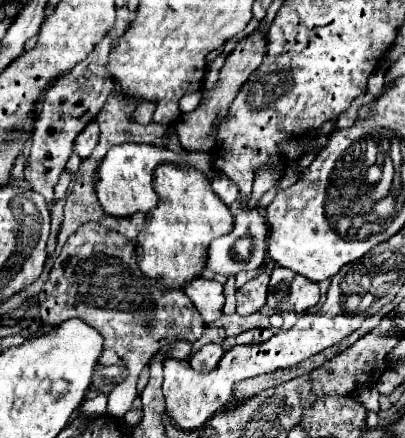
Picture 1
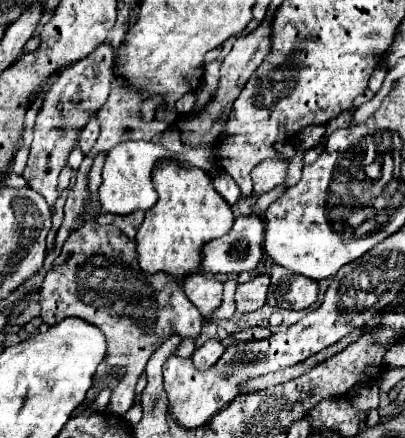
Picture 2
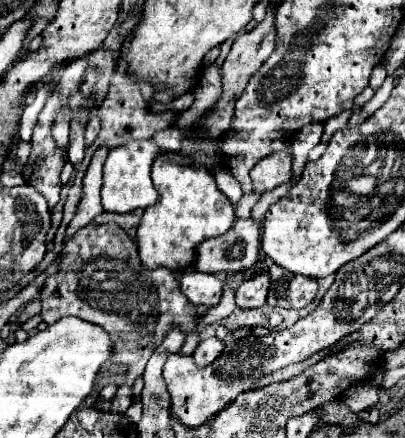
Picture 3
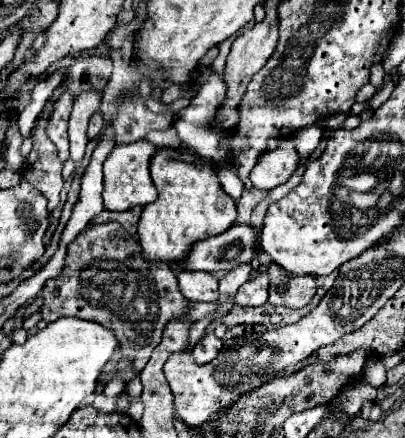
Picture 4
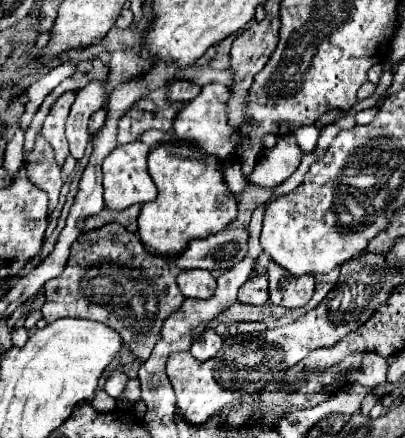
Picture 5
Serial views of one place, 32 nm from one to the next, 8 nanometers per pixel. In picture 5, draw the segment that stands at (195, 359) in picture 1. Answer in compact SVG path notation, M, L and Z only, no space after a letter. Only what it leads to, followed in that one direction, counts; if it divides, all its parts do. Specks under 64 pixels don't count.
M204 330L204 334L192 344L190 352L198 362L206 362L218 354L218 350L222 348L222 342L224 340L214 330Z

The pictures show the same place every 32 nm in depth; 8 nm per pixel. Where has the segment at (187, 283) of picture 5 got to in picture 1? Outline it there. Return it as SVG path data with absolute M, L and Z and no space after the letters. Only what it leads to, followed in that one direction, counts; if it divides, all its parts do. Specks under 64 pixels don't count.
M196 278L184 288L184 294L194 302L196 310L202 314L206 324L216 322L222 316L224 294L222 294L222 284L220 282L206 280L206 278Z

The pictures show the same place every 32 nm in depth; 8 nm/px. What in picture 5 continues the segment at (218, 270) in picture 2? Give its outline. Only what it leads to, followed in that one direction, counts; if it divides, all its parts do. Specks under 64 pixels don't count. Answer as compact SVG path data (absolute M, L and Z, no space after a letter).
M226 228L220 234L212 234L202 240L192 240L190 246L174 258L174 264L182 270L230 270L236 262L248 256L248 228Z

